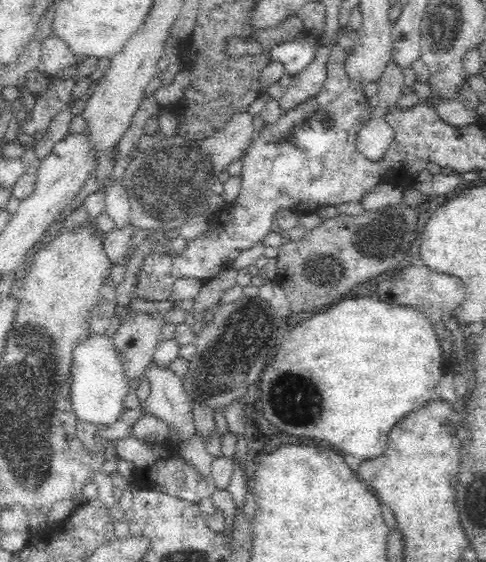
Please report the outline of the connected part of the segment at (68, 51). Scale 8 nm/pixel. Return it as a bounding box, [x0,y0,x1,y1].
[37,35,76,76]

